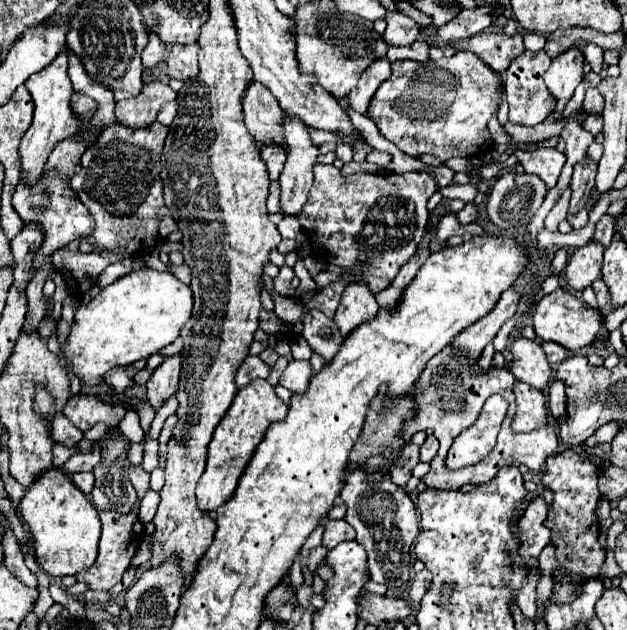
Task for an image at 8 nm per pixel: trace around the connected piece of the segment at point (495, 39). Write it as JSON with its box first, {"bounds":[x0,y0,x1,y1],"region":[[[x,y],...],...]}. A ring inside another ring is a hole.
{"bounds":[450,31,524,85],"region":[[[502,31],[478,33],[478,35],[462,39],[462,41],[452,41],[450,47],[454,47],[456,51],[470,51],[470,53],[478,55],[498,75],[500,85],[504,81],[504,71],[524,51],[520,33],[516,33],[514,37],[506,37]]]}

